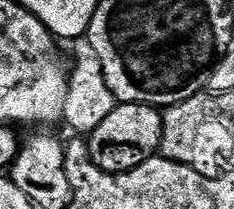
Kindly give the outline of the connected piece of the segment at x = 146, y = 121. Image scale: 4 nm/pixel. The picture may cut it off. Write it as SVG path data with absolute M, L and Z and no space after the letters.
M118 103L110 115L95 130L88 132L87 142L91 161L100 171L122 175L160 152L163 141L163 114L146 103Z

